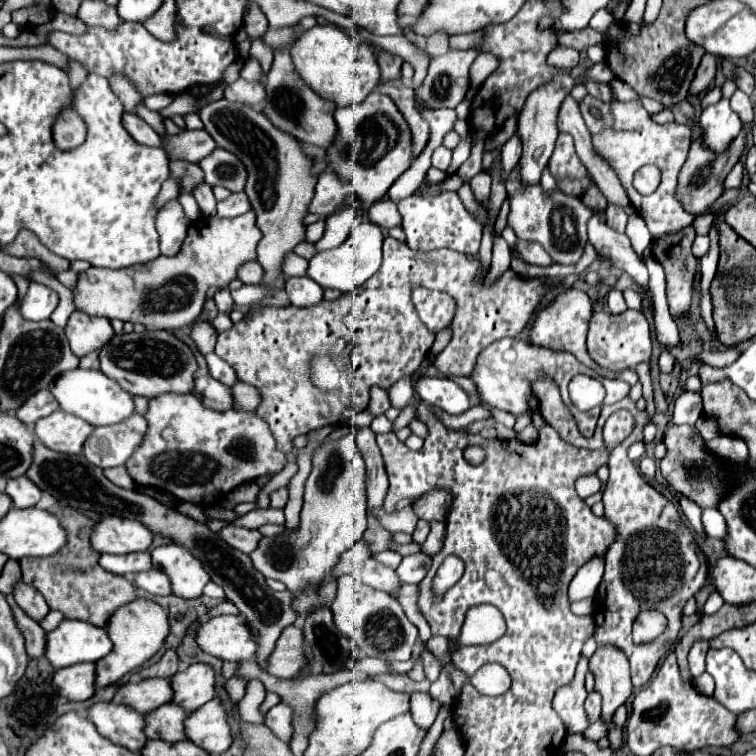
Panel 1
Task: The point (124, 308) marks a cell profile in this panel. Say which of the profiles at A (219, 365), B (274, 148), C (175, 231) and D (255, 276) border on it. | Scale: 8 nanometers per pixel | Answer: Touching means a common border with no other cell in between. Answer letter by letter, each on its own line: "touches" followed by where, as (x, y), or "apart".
A: apart
B: touches (260, 231)
C: touches (181, 245)
D: touches (243, 265)

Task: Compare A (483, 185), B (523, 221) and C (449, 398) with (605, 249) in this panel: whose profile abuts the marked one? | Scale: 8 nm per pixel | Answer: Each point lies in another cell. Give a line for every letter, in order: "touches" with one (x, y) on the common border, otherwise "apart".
A: apart
B: touches (586, 222)
C: apart

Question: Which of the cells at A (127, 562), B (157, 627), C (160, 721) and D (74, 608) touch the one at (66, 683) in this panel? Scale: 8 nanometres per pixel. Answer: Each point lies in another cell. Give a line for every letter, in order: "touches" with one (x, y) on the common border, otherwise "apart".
A: apart
B: touches (96, 675)
C: apart
D: apart

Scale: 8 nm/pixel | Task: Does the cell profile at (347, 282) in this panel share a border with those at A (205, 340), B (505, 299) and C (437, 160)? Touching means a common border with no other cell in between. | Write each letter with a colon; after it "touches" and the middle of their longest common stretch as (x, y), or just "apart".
A: apart
B: touches (381, 258)
C: apart

